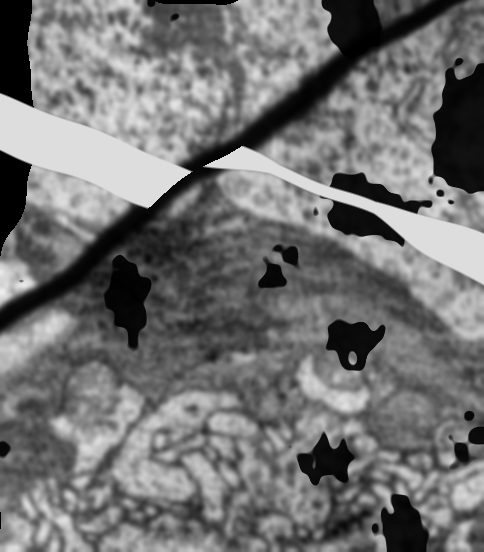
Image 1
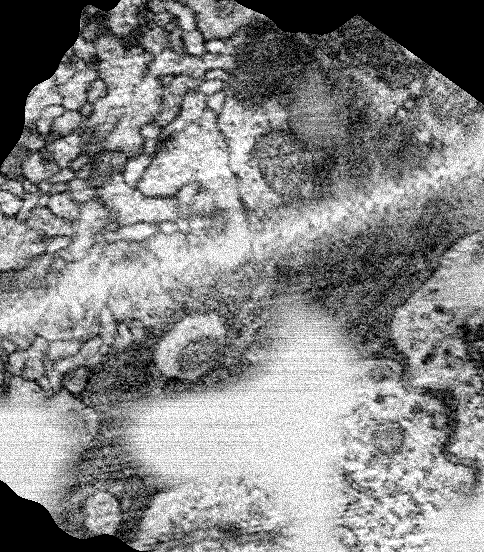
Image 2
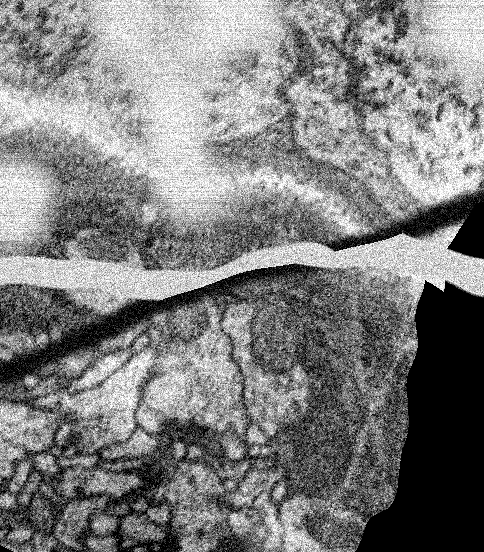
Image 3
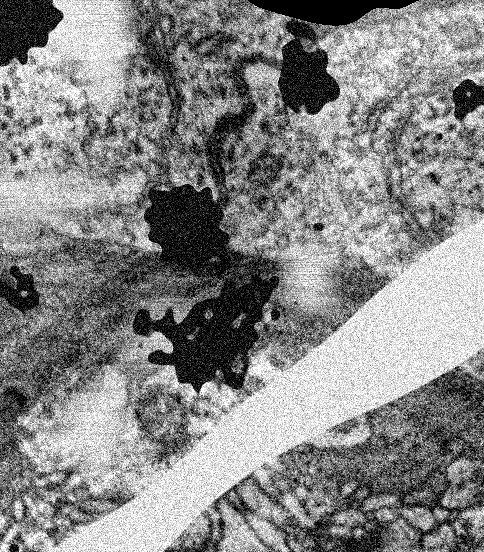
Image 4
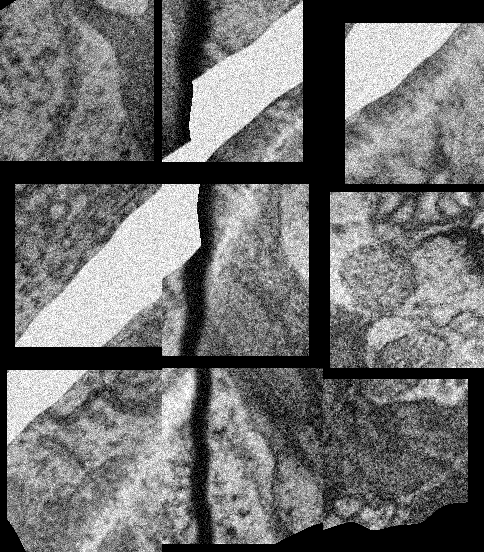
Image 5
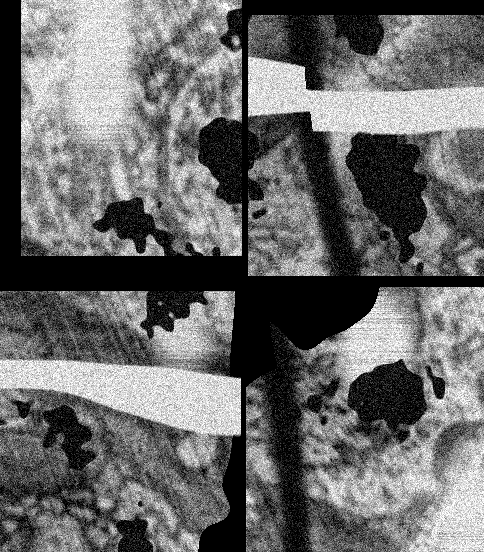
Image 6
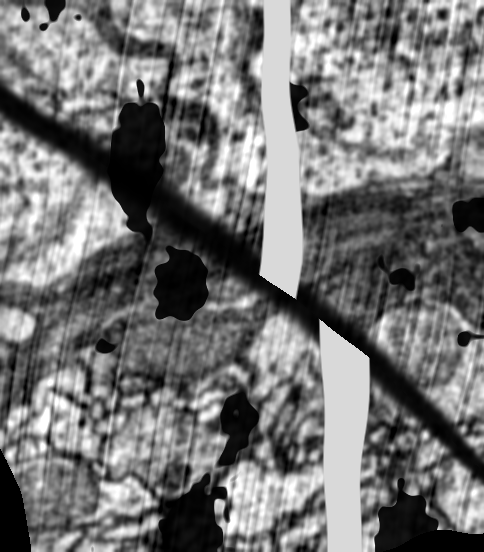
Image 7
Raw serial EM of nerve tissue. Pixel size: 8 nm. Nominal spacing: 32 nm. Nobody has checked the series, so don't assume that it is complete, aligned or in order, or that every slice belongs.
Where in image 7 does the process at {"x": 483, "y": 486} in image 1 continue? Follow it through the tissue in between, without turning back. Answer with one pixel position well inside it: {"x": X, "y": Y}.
{"x": 72, "y": 434}

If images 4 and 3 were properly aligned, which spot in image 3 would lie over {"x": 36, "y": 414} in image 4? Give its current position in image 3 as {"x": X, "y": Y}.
{"x": 300, "y": 376}

